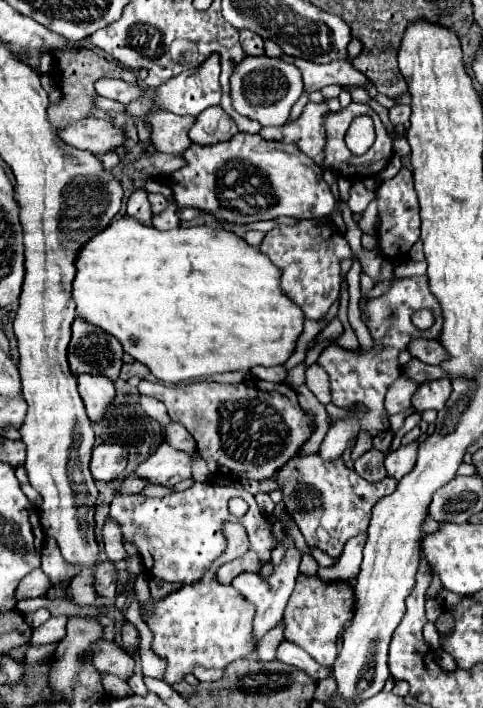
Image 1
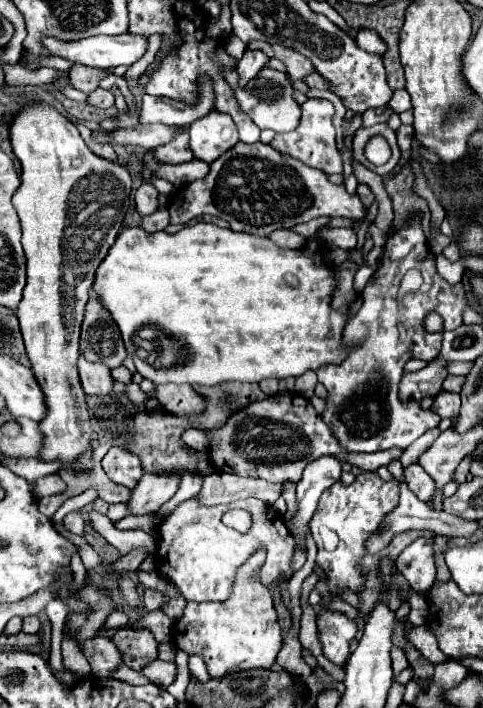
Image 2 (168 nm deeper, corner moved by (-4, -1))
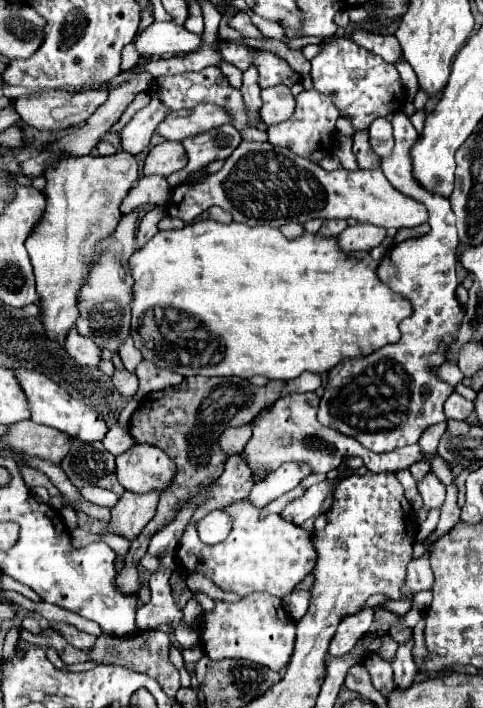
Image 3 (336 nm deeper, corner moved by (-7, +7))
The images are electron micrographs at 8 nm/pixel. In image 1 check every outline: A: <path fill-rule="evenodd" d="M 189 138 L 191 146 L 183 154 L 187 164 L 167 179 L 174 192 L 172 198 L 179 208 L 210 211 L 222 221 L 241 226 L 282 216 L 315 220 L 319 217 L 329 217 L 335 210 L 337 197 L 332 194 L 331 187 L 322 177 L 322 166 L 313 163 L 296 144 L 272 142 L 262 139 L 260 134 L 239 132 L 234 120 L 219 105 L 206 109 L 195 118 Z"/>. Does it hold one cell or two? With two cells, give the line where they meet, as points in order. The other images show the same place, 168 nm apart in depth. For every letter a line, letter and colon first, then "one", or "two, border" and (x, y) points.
A: two, border (238, 132), (230, 139), (219, 143), (206, 146), (195, 143), (191, 144)

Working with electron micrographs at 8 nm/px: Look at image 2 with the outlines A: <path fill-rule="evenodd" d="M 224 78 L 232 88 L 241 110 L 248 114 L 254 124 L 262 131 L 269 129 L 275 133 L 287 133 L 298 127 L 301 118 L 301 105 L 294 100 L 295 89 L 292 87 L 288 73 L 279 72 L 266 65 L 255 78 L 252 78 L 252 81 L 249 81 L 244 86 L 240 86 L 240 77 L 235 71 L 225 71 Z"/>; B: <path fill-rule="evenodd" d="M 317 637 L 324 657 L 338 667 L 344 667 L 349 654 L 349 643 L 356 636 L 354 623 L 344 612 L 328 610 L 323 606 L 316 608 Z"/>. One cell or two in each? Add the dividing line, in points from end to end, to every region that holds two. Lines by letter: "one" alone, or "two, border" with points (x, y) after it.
A: one
B: one

